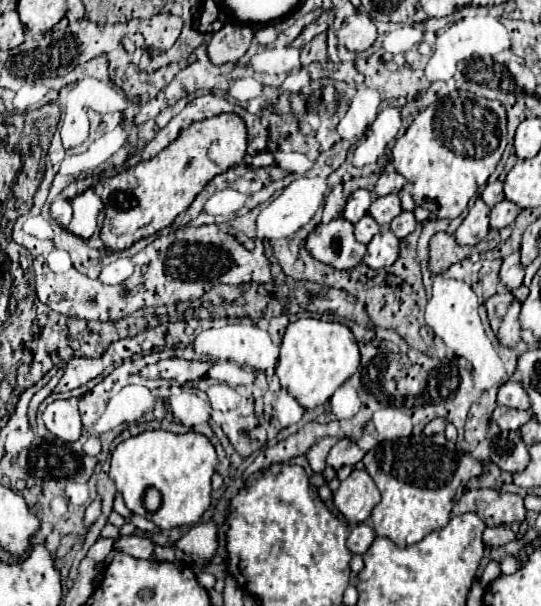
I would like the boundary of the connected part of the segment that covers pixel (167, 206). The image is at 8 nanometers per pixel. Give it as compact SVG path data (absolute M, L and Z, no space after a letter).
M220 113L192 123L154 159L140 161L132 169L98 181L94 193L102 199L106 213L100 233L104 245L112 251L122 251L132 247L136 241L170 227L174 219L190 207L210 179L242 163L246 143L248 131L244 121L236 113Z

